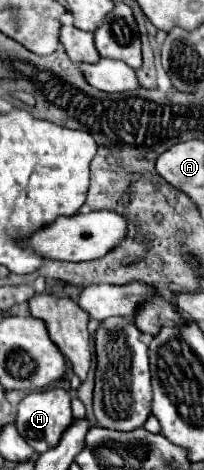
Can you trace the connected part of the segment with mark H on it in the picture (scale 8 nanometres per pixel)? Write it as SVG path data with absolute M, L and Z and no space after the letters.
M51 388L51 390L35 390L29 396L25 396L19 406L17 406L17 432L27 440L27 444L43 454L51 448L55 448L63 436L63 432L71 426L73 416L71 416L71 396L67 390L61 388Z

